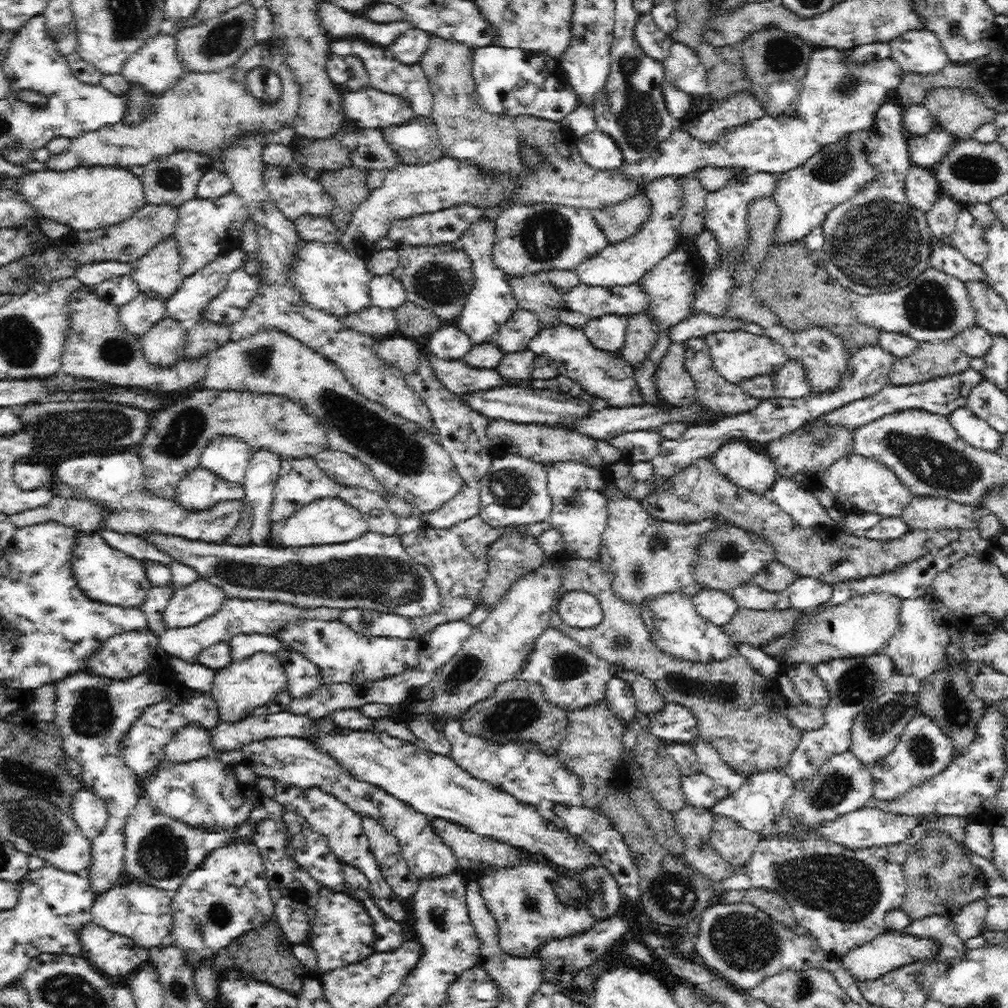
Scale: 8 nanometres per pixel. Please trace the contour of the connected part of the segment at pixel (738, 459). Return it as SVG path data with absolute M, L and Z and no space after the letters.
M737 440L724 443L708 457L736 486L750 492L766 494L779 476L772 458Z

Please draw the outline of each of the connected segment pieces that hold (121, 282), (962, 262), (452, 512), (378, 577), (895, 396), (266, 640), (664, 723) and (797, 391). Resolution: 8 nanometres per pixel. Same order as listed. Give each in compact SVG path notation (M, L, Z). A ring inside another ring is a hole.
M127 275L106 279L92 287L100 299L118 308L128 305L128 302L135 300L136 296L142 293L136 281Z
M945 240L932 243L929 265L931 268L950 274L965 284L970 280L988 282L986 274L980 265L976 265L966 259L964 255L960 255L960 251L956 250L952 244L946 243Z
M465 485L446 504L437 508L437 510L419 514L419 517L425 526L444 529L454 526L458 522L469 520L481 513L479 489Z
M369 530L361 537L350 542L341 542L339 545L305 547L274 547L269 543L262 546L234 545L227 542L216 544L193 541L180 535L163 534L162 531L142 533L141 540L156 545L156 548L175 561L194 569L198 578L217 586L231 598L283 602L305 609L360 608L409 618L430 614L440 607L440 593L437 592L434 577L424 565L418 564L414 557L406 552L398 535L383 535Z
M970 368L963 374L935 378L926 383L902 386L886 385L880 392L874 394L874 396L855 400L854 402L846 404L846 406L842 406L842 408L819 416L818 419L812 419L808 423L827 421L830 425L846 425L846 427L858 428L877 418L882 418L882 416L886 416L886 414L910 409L926 410L932 414L948 416L953 410L956 410L956 408L966 405L970 389L984 380L984 374L979 374Z
M237 634L228 641L230 645L230 658L236 661L244 660L253 654L267 652L277 654L280 650L286 650L286 644L276 636L265 634Z
M667 703L664 712L654 719L646 719L638 713L635 718L639 728L648 729L648 733L665 741L692 744L699 739L694 712L676 703Z
M788 359L775 375L773 387L774 396L780 398L800 398L806 396L811 391L803 367L794 359Z

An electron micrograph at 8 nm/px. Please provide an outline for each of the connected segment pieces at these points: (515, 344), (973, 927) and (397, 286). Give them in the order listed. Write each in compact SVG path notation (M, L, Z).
M518 309L497 331L487 339L500 352L515 353L528 349L529 342L542 329L542 323L532 312Z
M980 898L959 908L959 912L952 917L956 934L963 941L981 934L987 909L988 902L985 898Z
M391 274L374 275L369 286L371 304L380 309L396 309L407 301L407 293L404 285Z

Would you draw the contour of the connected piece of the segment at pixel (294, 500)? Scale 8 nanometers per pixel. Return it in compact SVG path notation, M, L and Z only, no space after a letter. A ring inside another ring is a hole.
M313 457L282 459L280 474L275 482L271 506L271 520L278 522L290 518L294 512L318 499L338 497L342 485L337 483L328 473L324 472Z

